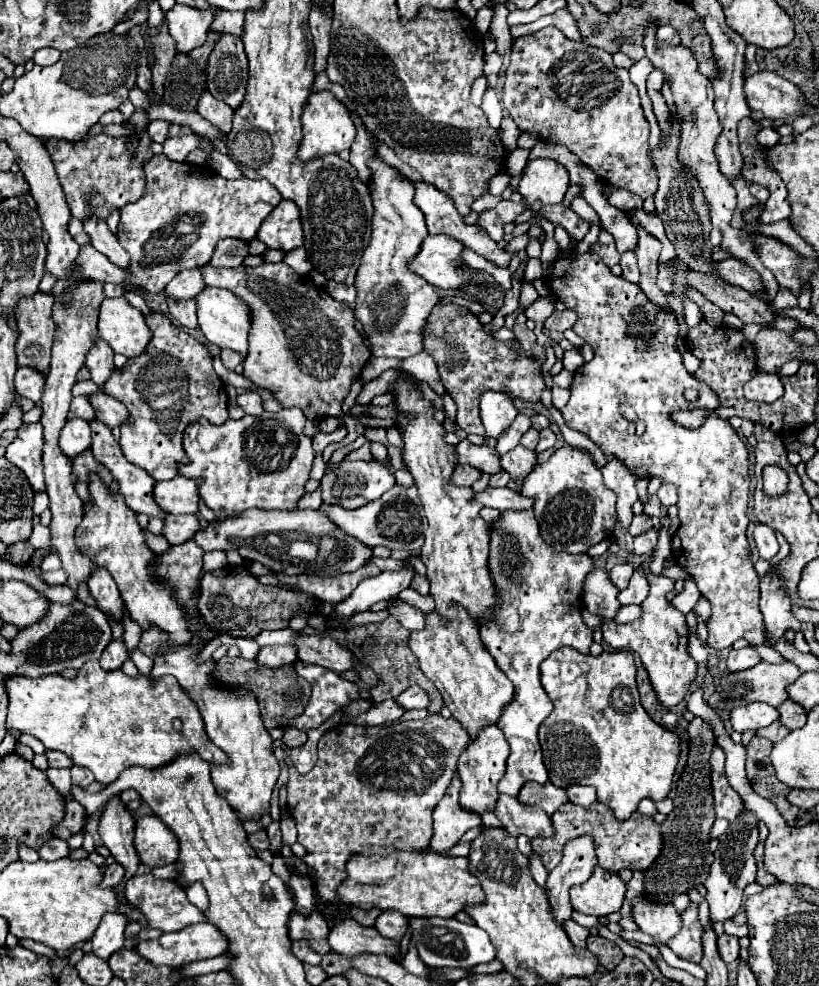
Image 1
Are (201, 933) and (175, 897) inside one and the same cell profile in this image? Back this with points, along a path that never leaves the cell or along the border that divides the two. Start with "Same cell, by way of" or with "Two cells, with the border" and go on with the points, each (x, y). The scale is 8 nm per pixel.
Two cells, with the border (164, 933), (179, 932), (179, 930), (183, 930), (183, 928), (186, 928), (187, 926), (205, 923), (206, 921)

